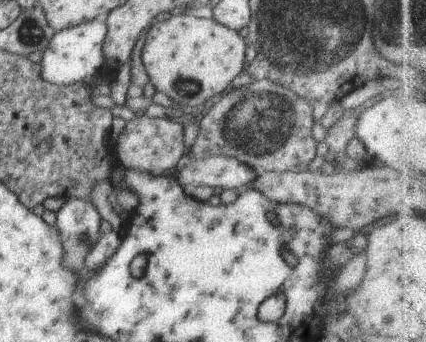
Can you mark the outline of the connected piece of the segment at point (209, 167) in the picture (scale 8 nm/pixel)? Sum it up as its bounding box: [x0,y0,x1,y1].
[178,155,260,191]

